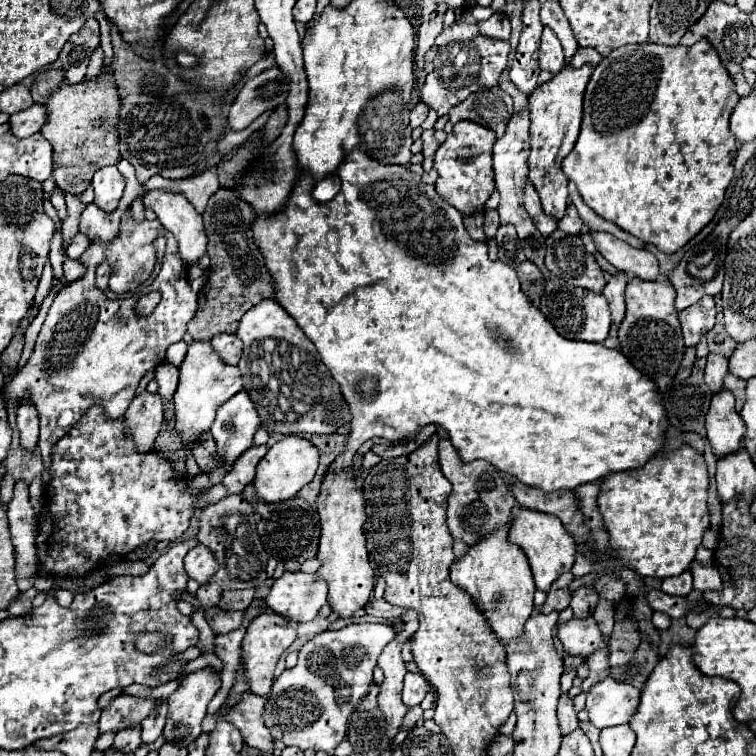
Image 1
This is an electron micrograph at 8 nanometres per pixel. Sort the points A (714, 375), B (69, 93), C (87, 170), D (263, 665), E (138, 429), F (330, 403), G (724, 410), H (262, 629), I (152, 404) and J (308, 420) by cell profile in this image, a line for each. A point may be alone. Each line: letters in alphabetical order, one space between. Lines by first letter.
A
B C
D H
E I
F J
G

